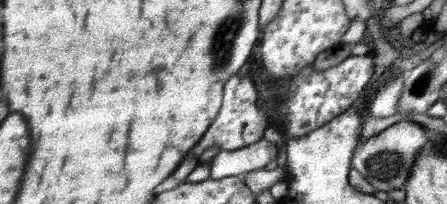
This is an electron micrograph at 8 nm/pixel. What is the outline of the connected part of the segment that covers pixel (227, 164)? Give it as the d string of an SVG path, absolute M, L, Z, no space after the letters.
M262 138L254 144L238 150L221 150L211 159L210 179L220 180L227 176L243 176L246 172L264 168L272 160L276 160L278 147L275 143Z

